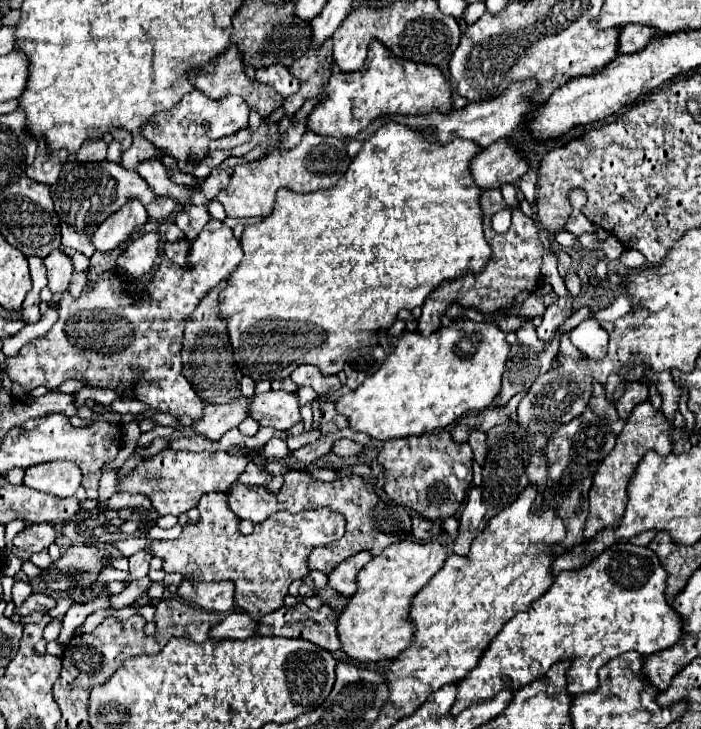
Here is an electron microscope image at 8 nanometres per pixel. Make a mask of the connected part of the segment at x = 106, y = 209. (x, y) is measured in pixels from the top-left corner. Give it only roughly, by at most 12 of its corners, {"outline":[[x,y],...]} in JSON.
{"outline":[[69,160],[51,186],[63,246],[91,234],[123,204],[157,200],[137,172]]}

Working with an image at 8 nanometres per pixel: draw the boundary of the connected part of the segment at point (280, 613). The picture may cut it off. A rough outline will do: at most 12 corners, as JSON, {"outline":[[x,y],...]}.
{"outline":[[299,602],[259,620],[257,634],[305,638],[329,652],[341,648],[329,604]]}

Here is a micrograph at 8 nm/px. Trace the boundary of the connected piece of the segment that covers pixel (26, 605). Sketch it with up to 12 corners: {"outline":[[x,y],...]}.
{"outline":[[43,592],[33,594],[17,608],[21,616],[45,612],[55,600]]}

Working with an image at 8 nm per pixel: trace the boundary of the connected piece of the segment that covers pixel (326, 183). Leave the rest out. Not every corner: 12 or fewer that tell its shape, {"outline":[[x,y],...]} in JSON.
{"outline":[[311,130],[299,146],[235,166],[227,216],[269,216],[279,188],[329,190],[345,142]]}

